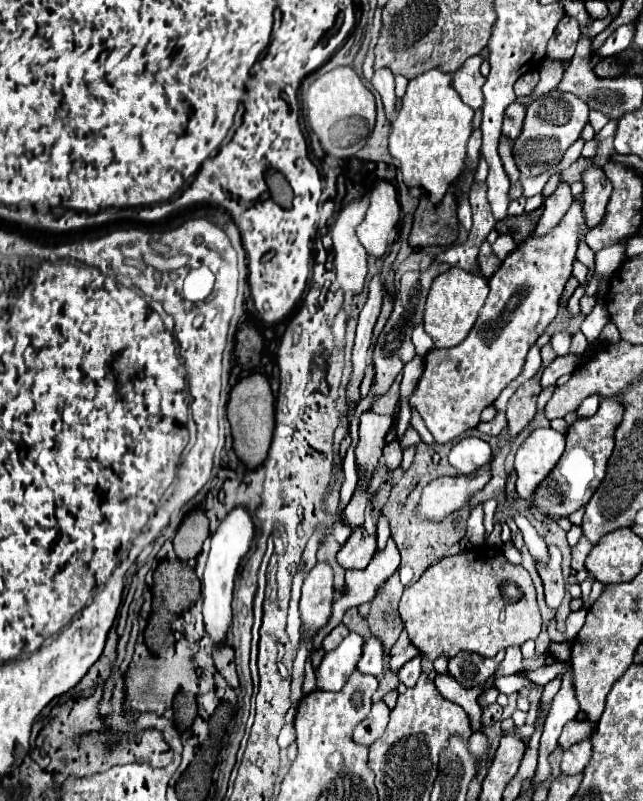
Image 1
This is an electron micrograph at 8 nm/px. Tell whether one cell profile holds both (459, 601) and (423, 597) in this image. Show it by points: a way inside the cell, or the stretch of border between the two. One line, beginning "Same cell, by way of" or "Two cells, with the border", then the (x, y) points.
Same cell, by way of (441, 595)

